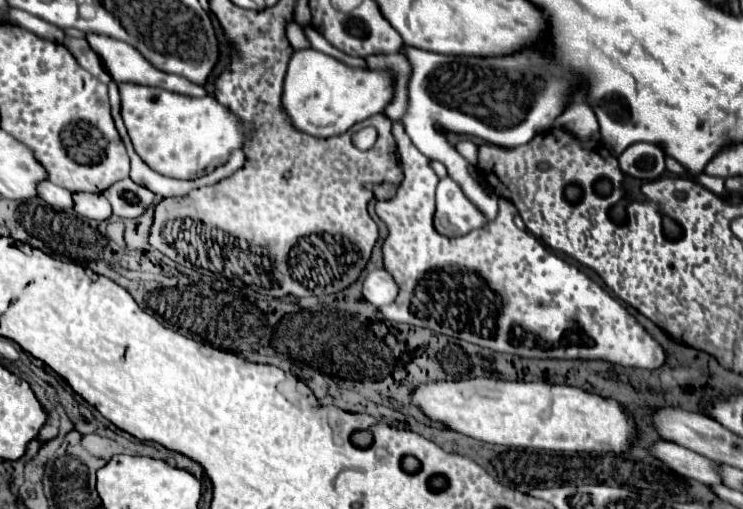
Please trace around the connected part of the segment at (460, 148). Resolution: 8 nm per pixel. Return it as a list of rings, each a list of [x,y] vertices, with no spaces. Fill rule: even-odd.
[[[465,140],[465,142],[459,142],[455,148],[457,148],[457,152],[459,152],[469,164],[475,166],[475,162],[477,162],[477,152],[479,152],[479,146],[477,146],[475,142]]]

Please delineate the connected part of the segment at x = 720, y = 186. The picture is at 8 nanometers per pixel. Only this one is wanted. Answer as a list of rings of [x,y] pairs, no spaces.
[[[701,172],[701,174],[695,176],[693,180],[701,182],[707,190],[711,190],[711,192],[715,192],[715,194],[719,194],[719,196],[723,196],[723,194],[727,192],[727,190],[725,190],[725,184],[723,184],[723,180],[721,180],[719,176],[709,176],[709,174]]]

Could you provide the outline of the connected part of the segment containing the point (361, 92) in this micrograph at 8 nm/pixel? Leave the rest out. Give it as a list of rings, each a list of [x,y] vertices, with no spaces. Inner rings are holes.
[[[293,50],[283,80],[283,112],[295,130],[317,138],[329,138],[347,132],[353,124],[383,112],[391,102],[391,74],[379,70],[349,68],[343,62],[319,54],[317,50]]]

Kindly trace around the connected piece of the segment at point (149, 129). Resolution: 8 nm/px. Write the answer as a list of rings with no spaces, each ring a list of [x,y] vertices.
[[[119,84],[121,92],[121,116],[127,126],[127,132],[131,136],[135,152],[151,166],[151,170],[177,178],[177,180],[191,180],[195,174],[209,174],[215,168],[223,166],[233,150],[243,148],[245,138],[249,138],[249,132],[245,130],[245,122],[237,118],[233,112],[229,112],[223,104],[215,100],[215,96],[205,98],[191,98],[185,94],[175,94],[161,88],[149,88],[149,86],[137,86],[137,84]]]

